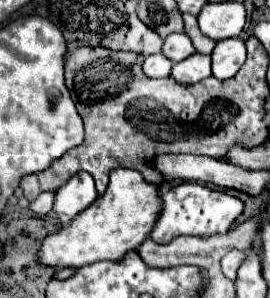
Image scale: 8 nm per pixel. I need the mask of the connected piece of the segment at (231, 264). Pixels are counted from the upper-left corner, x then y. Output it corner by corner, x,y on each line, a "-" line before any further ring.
237,249
229,251
229,253
223,257
223,261
221,261
223,273
225,273
229,279
233,279
233,281
235,281
235,277
237,277
237,269
241,267
241,263
243,263
243,259
245,259
245,257
247,257
247,253
245,253
245,251
237,251

